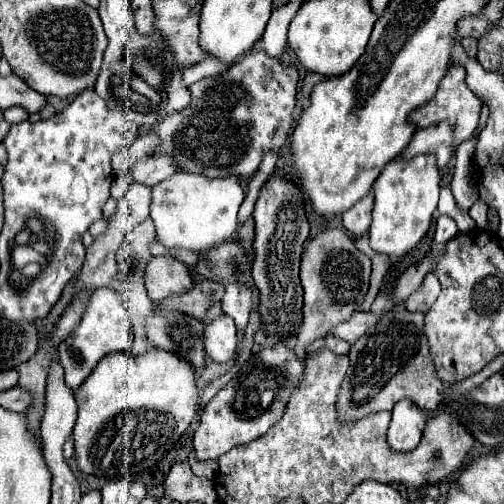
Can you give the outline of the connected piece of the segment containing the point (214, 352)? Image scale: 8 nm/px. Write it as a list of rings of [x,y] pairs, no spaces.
[[[223,315],[205,327],[205,351],[213,361],[217,363],[229,361],[235,355],[235,349],[237,349],[237,335],[231,317]]]

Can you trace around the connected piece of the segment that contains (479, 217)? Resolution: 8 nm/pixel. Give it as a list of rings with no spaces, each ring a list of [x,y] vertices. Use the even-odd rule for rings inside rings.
[[[479,199],[479,201],[475,201],[475,203],[471,205],[469,215],[475,219],[475,223],[477,223],[477,227],[479,227],[479,229],[483,229],[483,227],[487,225],[487,205],[485,205],[481,199]]]

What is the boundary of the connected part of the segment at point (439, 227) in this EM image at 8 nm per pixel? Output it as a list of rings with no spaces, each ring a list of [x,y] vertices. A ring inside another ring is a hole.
[[[439,215],[437,217],[437,225],[435,225],[435,243],[447,243],[449,239],[453,239],[459,233],[457,223],[449,217],[449,215]]]

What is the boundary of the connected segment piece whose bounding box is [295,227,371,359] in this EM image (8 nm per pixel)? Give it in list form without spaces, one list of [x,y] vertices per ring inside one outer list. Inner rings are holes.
[[[327,227],[315,239],[307,243],[307,249],[301,259],[301,283],[303,283],[303,323],[297,335],[295,355],[305,359],[305,347],[325,337],[331,327],[339,321],[347,321],[355,311],[357,303],[365,299],[369,289],[369,275],[371,275],[371,259],[361,253],[351,237],[343,229]]]

